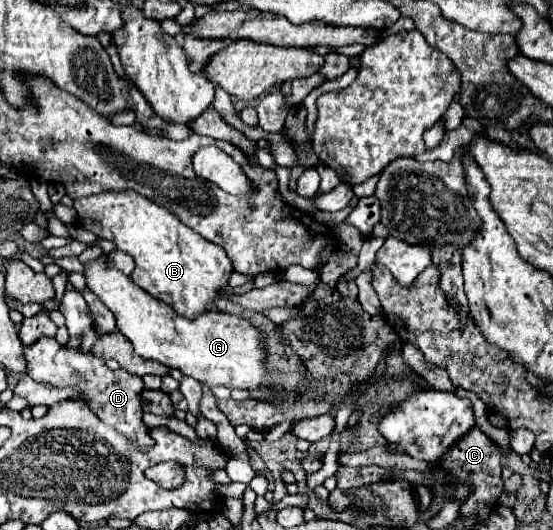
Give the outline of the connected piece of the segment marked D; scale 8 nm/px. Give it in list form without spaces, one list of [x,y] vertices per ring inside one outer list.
[[[41,337],[35,345],[25,349],[27,359],[27,375],[35,381],[43,381],[55,389],[73,389],[79,397],[91,407],[91,411],[115,431],[121,431],[127,439],[139,445],[143,453],[153,449],[155,441],[151,437],[151,427],[143,421],[143,407],[141,407],[141,393],[143,393],[143,379],[137,375],[127,373],[125,369],[111,371],[101,359],[93,357],[91,353],[79,353],[77,349],[63,347],[51,337]]]

